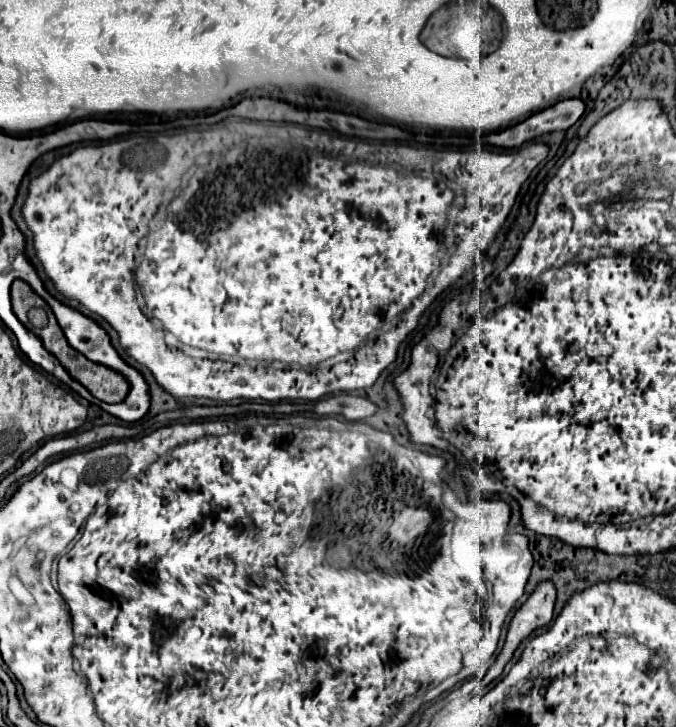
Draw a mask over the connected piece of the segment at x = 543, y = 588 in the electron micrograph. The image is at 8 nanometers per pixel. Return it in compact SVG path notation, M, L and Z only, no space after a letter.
M549 579L539 581L533 593L529 595L529 599L519 607L519 611L511 619L503 651L497 655L495 663L489 667L486 675L481 679L484 686L503 673L507 661L513 657L515 649L527 635L531 635L537 627L543 627L551 621L553 605L555 605L555 585Z

